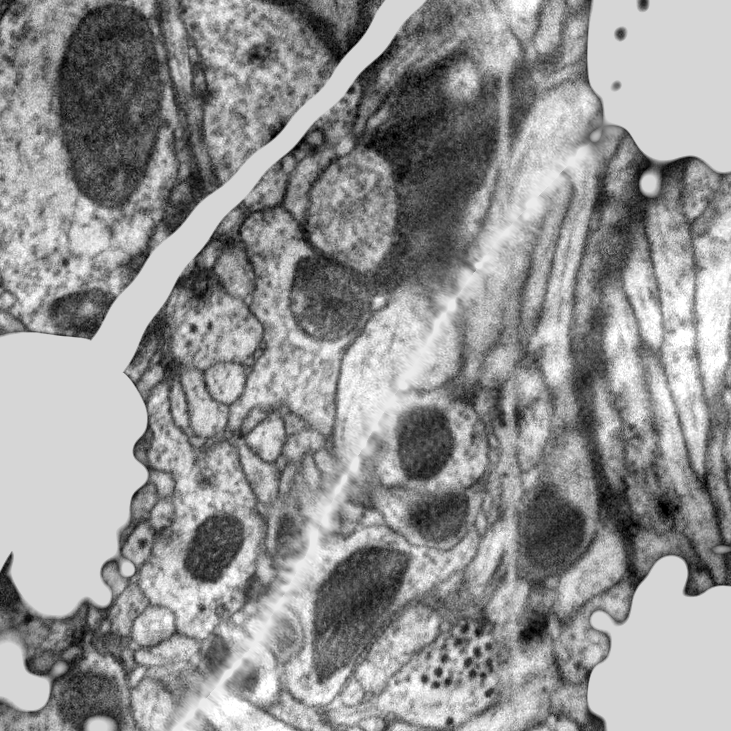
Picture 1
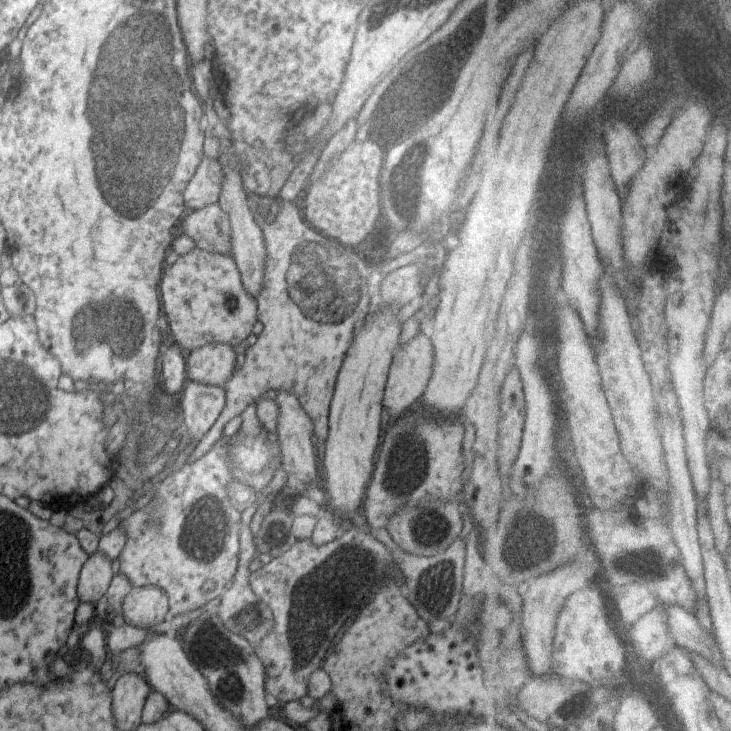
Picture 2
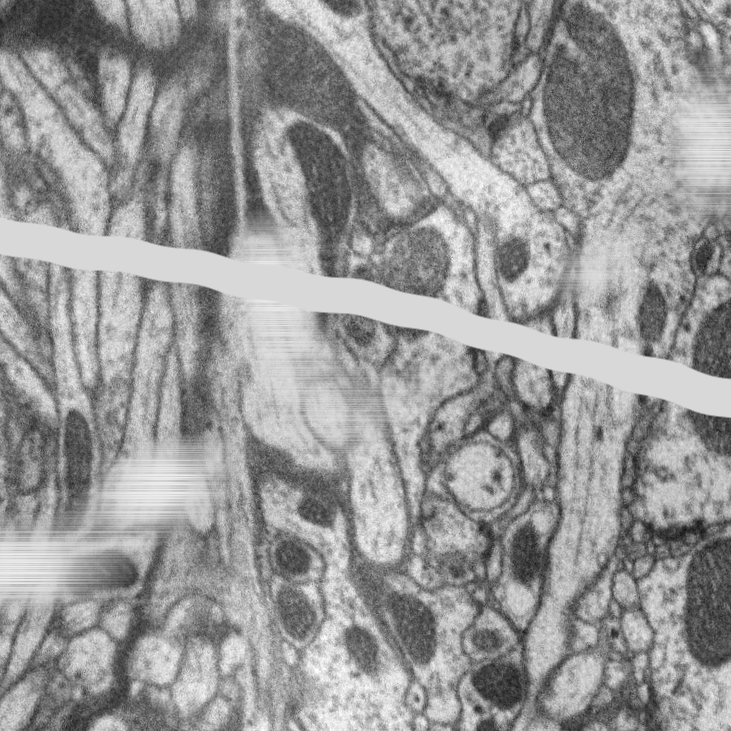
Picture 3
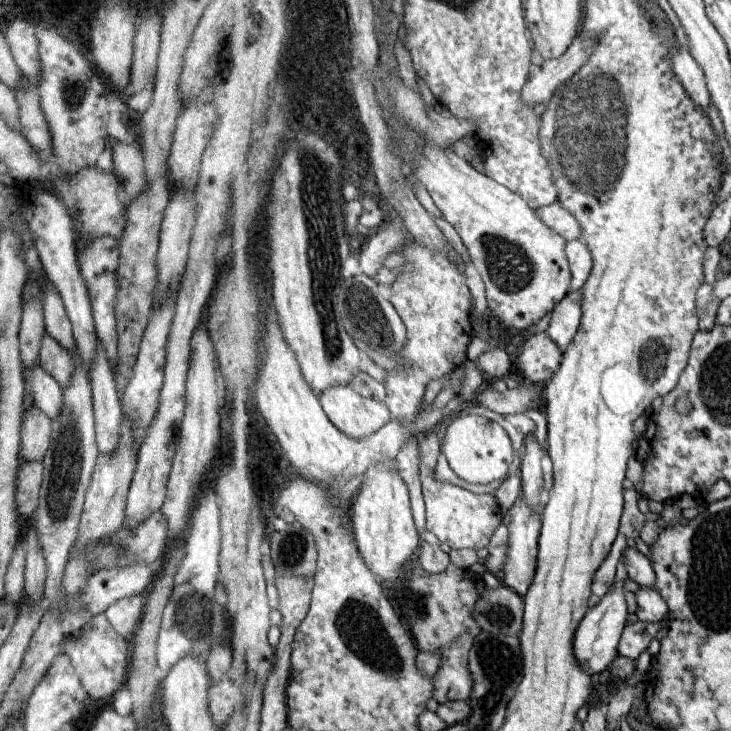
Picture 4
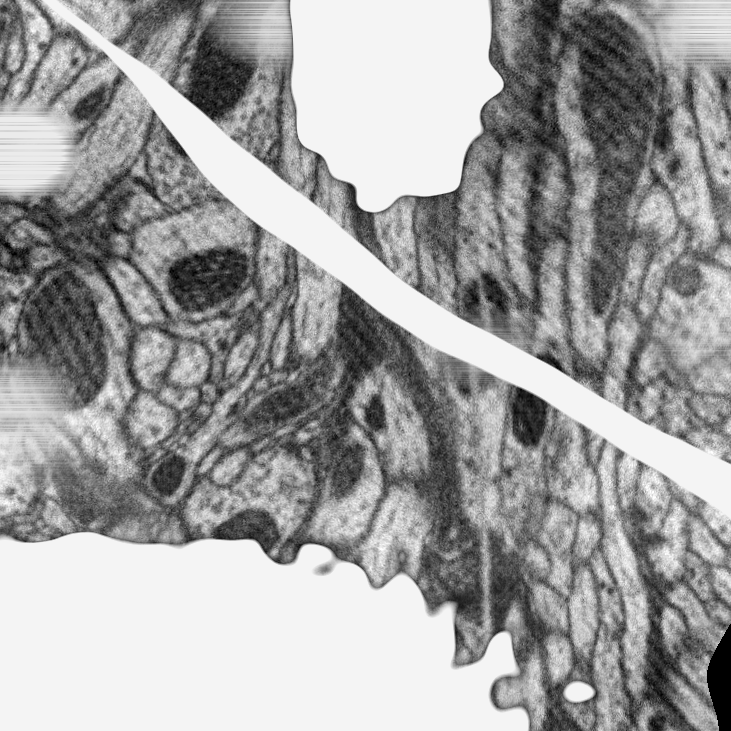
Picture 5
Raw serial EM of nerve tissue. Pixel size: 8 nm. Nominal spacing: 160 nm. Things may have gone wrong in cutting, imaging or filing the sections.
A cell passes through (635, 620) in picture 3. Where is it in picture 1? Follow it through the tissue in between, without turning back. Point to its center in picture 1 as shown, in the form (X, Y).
(114, 579)

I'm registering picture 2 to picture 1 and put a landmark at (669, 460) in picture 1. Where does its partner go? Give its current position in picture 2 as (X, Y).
(649, 458)

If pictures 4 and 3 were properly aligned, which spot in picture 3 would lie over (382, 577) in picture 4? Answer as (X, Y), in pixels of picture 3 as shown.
(381, 598)

